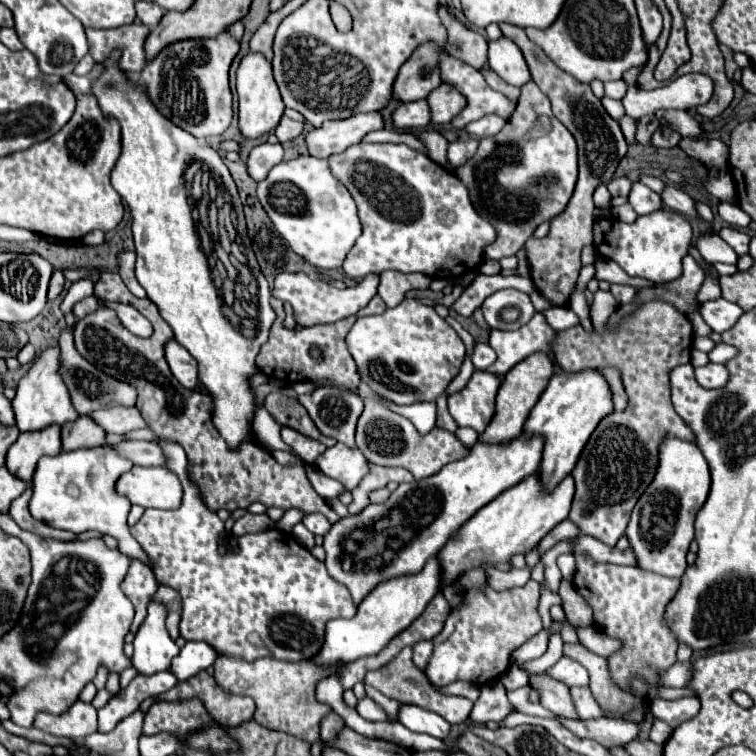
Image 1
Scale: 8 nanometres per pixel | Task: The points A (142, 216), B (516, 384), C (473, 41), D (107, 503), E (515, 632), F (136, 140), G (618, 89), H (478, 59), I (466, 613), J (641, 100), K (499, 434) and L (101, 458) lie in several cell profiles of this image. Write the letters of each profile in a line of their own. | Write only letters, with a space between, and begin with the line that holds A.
A F
B K
C H
D L
E I
G
J

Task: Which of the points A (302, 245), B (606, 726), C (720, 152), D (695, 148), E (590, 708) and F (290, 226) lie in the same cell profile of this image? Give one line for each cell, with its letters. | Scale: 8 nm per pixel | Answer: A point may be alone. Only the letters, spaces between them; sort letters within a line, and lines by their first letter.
A F
B
C D
E

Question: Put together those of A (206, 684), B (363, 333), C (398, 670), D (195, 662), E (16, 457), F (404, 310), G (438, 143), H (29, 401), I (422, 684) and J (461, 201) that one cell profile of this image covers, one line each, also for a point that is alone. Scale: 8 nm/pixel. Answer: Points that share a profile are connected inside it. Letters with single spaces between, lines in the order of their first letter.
A
B F
C I
D
E
G
H
J

